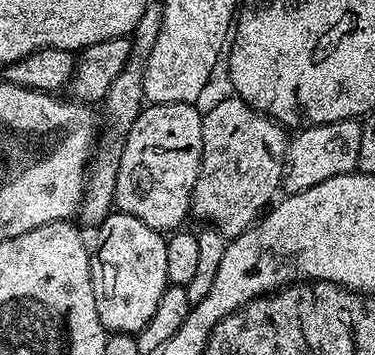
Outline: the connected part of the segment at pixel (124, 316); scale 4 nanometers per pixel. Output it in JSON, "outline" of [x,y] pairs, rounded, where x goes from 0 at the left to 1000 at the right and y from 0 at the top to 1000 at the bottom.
{"outline":[[[317,594],[291,600],[288,614],[267,625],[253,656],[256,701],[251,690],[240,721],[245,727],[251,865],[261,865],[261,899],[291,941],[349,938],[360,944],[379,921],[389,921],[389,910],[400,910],[400,887],[411,887],[411,873],[421,868],[421,842],[432,842],[432,820],[443,820],[451,806],[443,775],[448,682],[440,659],[389,639],[379,617],[357,617],[357,606],[336,606]]]}

